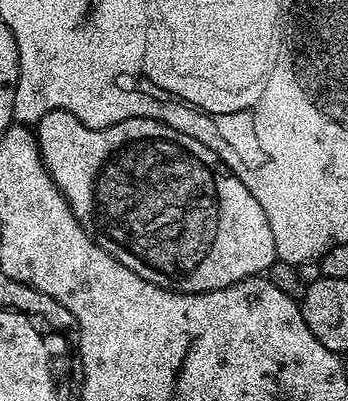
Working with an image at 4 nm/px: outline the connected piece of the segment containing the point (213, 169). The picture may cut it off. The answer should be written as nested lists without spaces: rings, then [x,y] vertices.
[[[56,109],[50,113],[44,113],[40,121],[36,122],[35,132],[37,145],[41,148],[41,158],[49,174],[52,175],[54,183],[59,187],[61,194],[67,199],[75,219],[89,232],[94,243],[103,247],[107,255],[119,259],[123,267],[131,267],[135,275],[147,279],[147,283],[155,283],[164,289],[170,289],[176,293],[206,293],[207,291],[219,291],[223,287],[231,287],[248,277],[268,274],[273,262],[277,260],[275,251],[275,235],[271,235],[271,223],[267,223],[267,215],[255,195],[243,187],[243,183],[230,171],[225,164],[199,139],[191,139],[191,135],[183,135],[171,127],[167,127],[162,121],[155,119],[127,119],[123,123],[115,123],[106,129],[92,129],[77,121],[75,115],[71,115],[62,109]]]

